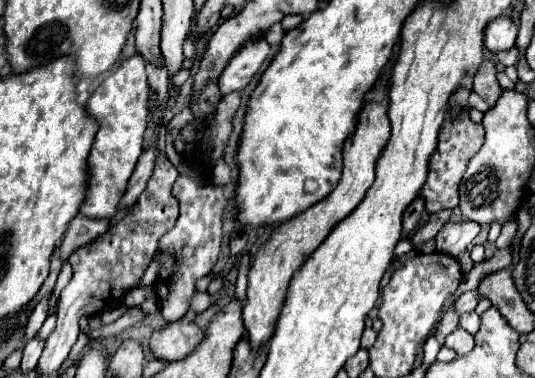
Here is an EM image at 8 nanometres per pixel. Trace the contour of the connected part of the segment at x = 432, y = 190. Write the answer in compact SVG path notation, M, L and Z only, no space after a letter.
M448 108L446 118L442 122L442 128L438 132L438 146L436 146L434 154L430 156L428 180L424 182L424 186L418 192L418 196L424 200L426 210L430 214L444 210L444 208L456 208L458 206L458 186L460 186L462 174L464 174L470 158L480 150L482 144L484 144L484 126L472 122L466 110L460 110L458 114L454 114Z

